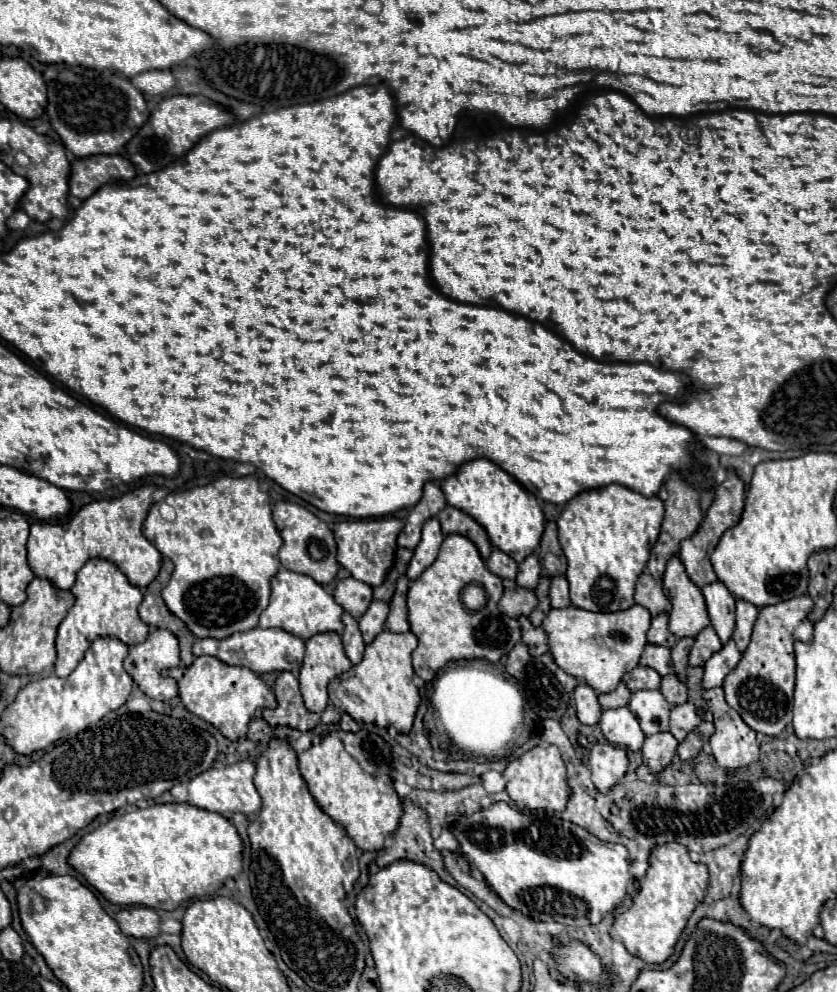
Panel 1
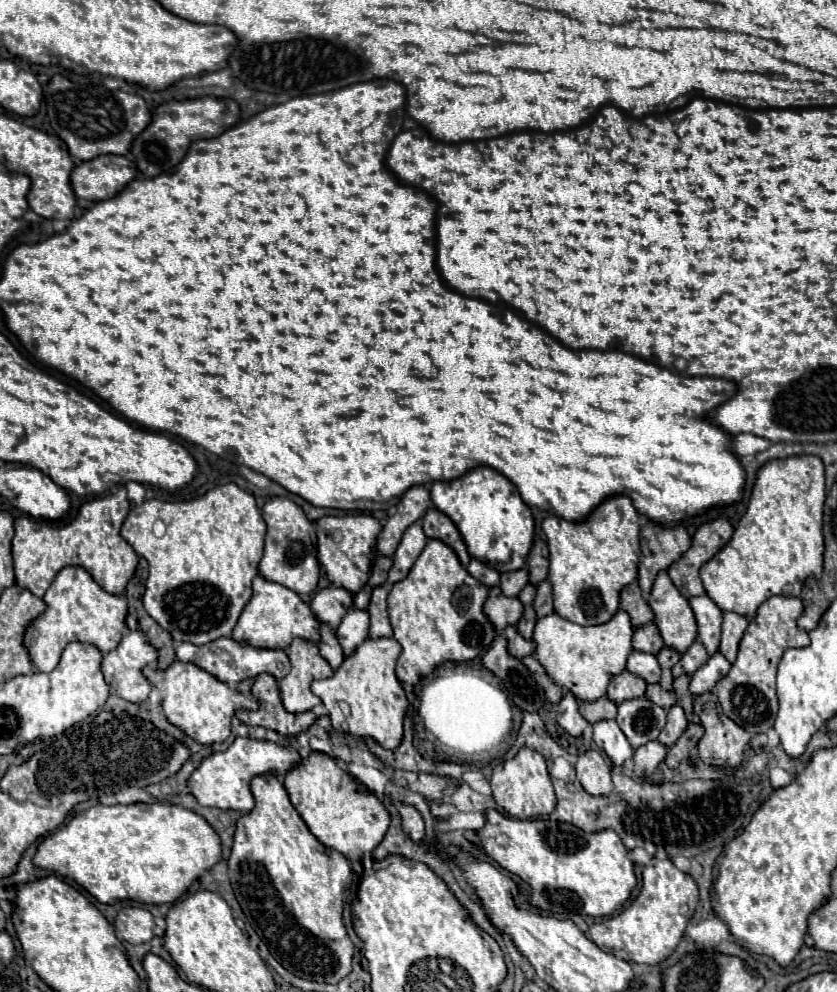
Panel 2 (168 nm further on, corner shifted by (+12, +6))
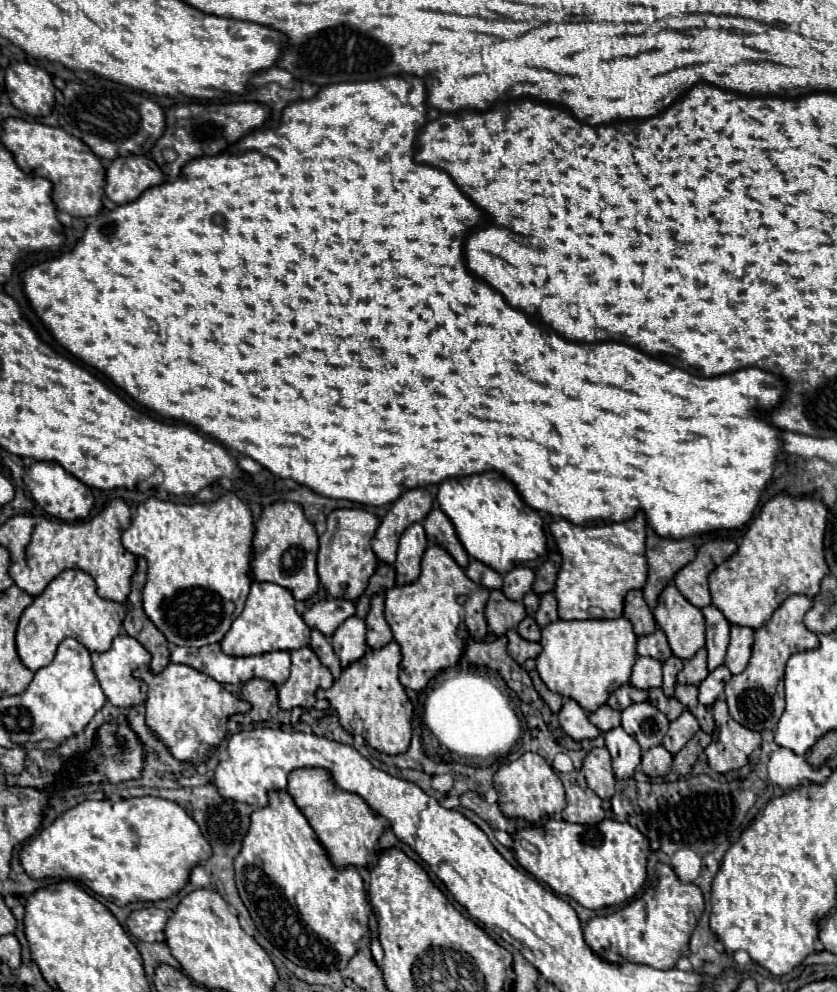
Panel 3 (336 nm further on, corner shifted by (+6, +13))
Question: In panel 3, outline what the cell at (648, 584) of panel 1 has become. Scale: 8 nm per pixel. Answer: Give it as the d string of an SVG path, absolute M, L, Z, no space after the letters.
M629 591L625 597L625 611L623 615L631 621L633 631L637 637L641 635L649 635L657 629L657 623L653 619L653 613L649 609L649 605L643 599L641 591Z

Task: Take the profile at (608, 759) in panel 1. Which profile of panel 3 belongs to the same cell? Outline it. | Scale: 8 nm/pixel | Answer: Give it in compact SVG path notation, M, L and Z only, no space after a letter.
M605 747L591 749L583 761L587 785L601 797L611 799L615 793L615 775L611 769L611 755Z

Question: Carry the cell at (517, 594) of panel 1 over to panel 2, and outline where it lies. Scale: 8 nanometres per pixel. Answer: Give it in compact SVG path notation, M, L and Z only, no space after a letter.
M493 586L489 590L489 598L483 606L483 612L495 624L497 632L501 632L505 626L517 624L517 620L521 618L521 612L523 612L523 604L519 602L519 598L507 598L499 590L499 586Z

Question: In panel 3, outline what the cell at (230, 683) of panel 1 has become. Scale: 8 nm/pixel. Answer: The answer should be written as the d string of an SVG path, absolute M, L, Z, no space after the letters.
M169 663L165 671L157 675L147 669L139 669L135 675L149 687L145 701L147 727L153 731L153 735L157 735L157 739L161 739L161 743L165 743L165 747L169 747L171 755L179 761L203 763L227 735L229 717L235 712L244 713L251 709L250 703L244 701L241 705L239 699L227 693L221 683L189 665Z

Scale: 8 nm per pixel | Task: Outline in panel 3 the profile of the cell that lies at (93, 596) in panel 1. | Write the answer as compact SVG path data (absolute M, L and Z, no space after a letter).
M67 569L59 577L55 577L47 585L47 589L37 595L33 603L23 611L15 637L19 659L27 669L37 671L53 661L55 649L65 637L81 641L91 653L103 653L119 635L123 619L123 605L99 597L93 579L81 569Z

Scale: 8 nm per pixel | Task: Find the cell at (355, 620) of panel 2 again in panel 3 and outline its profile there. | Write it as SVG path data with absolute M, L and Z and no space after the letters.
M349 617L331 637L331 645L339 657L341 667L347 667L349 663L355 663L367 653L365 645L365 621L359 617Z

